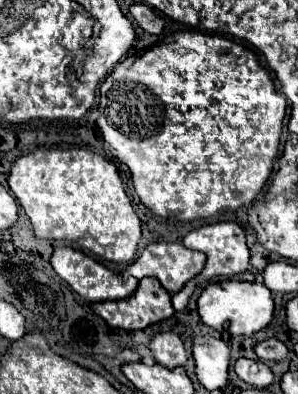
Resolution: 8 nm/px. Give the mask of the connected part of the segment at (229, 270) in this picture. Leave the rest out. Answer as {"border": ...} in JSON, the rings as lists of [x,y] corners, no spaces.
{"border":[[[225,221],[225,223],[211,223],[211,225],[203,225],[199,229],[193,229],[191,233],[187,233],[183,237],[183,245],[189,247],[189,249],[197,249],[197,251],[203,251],[207,255],[207,263],[203,267],[203,271],[199,275],[195,275],[193,279],[189,279],[183,289],[179,293],[175,293],[171,297],[173,301],[173,307],[175,311],[183,311],[189,297],[193,295],[197,283],[201,281],[207,281],[211,277],[217,277],[217,275],[225,275],[225,277],[233,277],[233,275],[239,275],[247,269],[249,265],[249,249],[245,245],[245,233],[243,229],[237,225],[237,223],[231,223],[231,221]]]}

